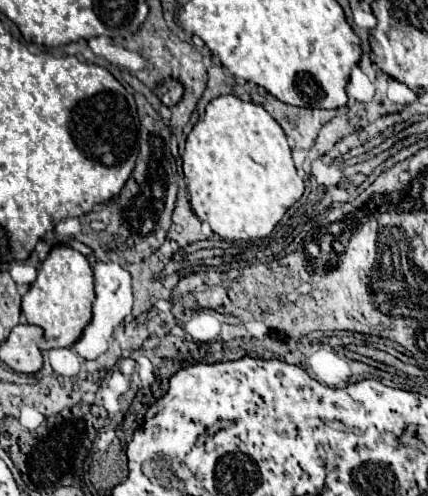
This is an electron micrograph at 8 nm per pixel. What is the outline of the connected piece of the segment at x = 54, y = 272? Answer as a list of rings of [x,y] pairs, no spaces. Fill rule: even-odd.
[[[55,247],[49,257],[39,265],[39,275],[31,289],[23,295],[21,309],[31,325],[43,327],[43,337],[39,345],[71,347],[91,321],[93,309],[93,271],[89,261],[71,247]]]

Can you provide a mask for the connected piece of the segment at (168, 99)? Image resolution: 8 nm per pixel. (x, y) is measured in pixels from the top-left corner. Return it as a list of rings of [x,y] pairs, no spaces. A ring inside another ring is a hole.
[[[167,77],[167,79],[163,79],[163,81],[157,85],[157,95],[159,95],[159,99],[161,99],[167,107],[173,107],[173,105],[177,105],[177,103],[181,101],[181,97],[183,97],[183,85],[181,85],[181,81],[175,79],[175,77]]]

